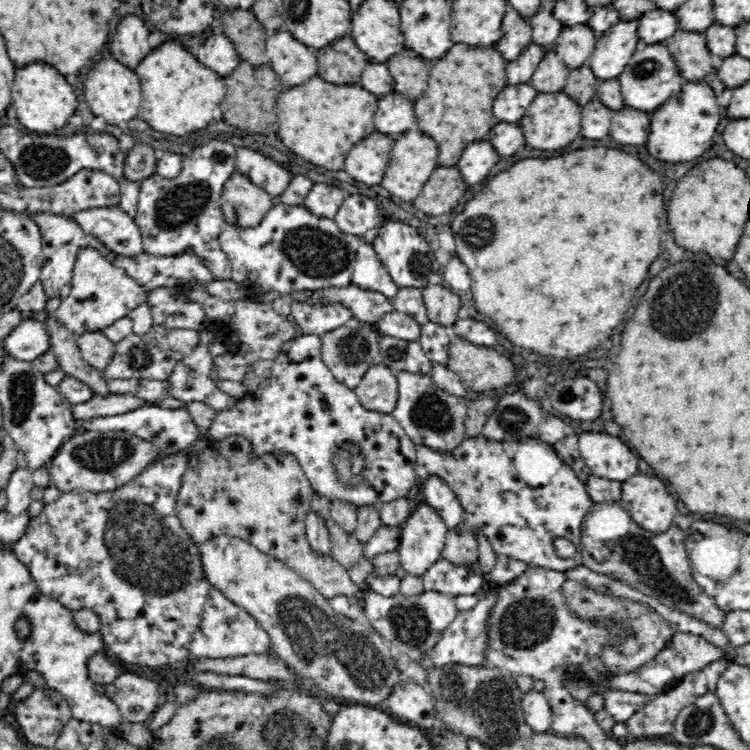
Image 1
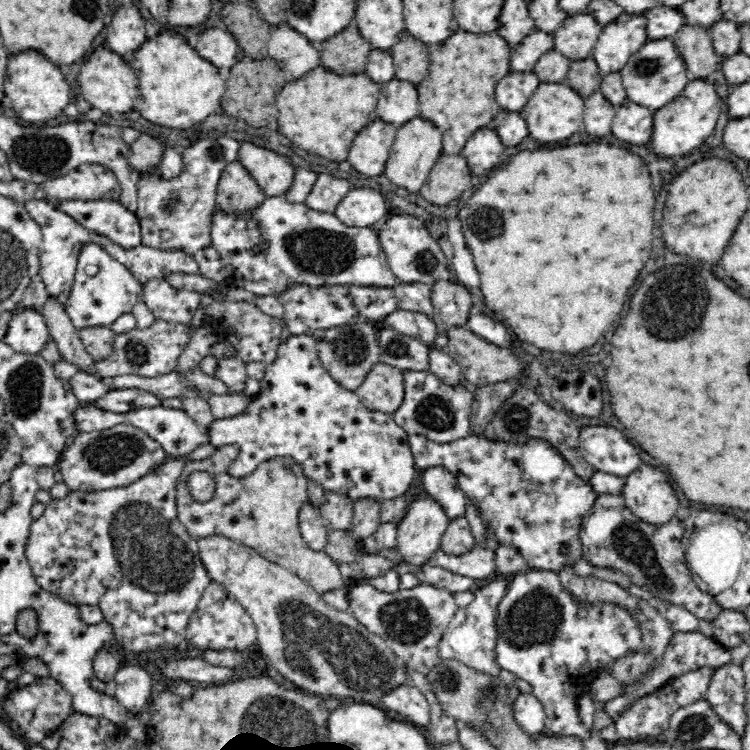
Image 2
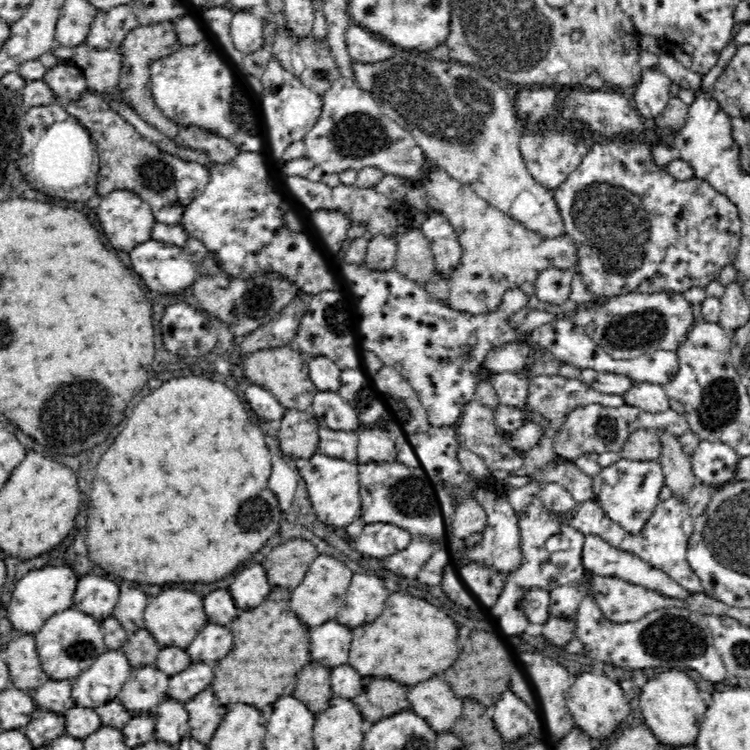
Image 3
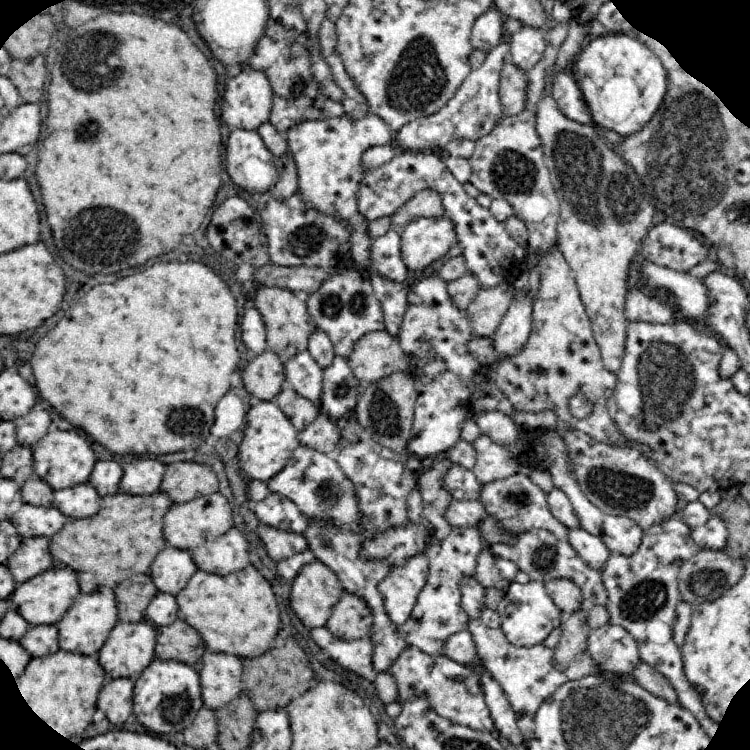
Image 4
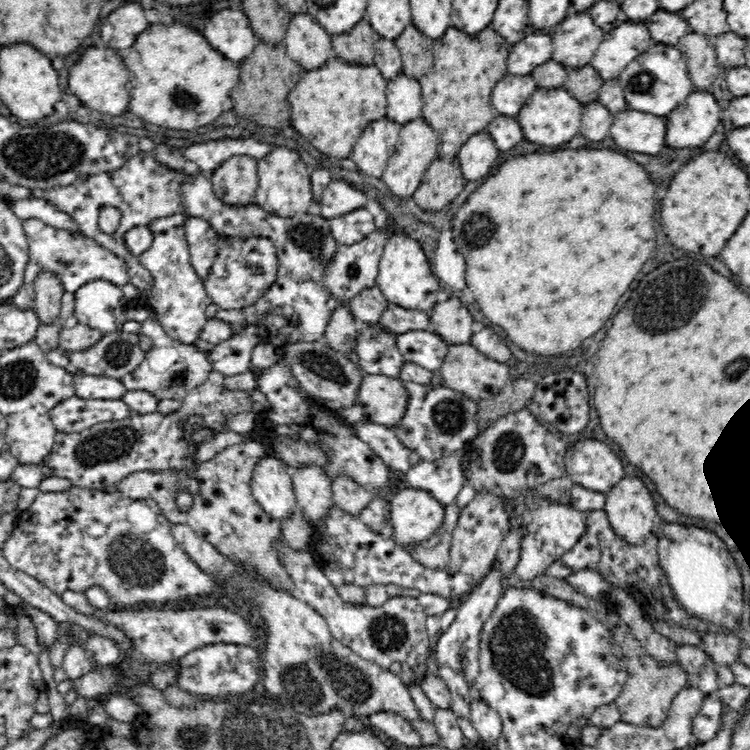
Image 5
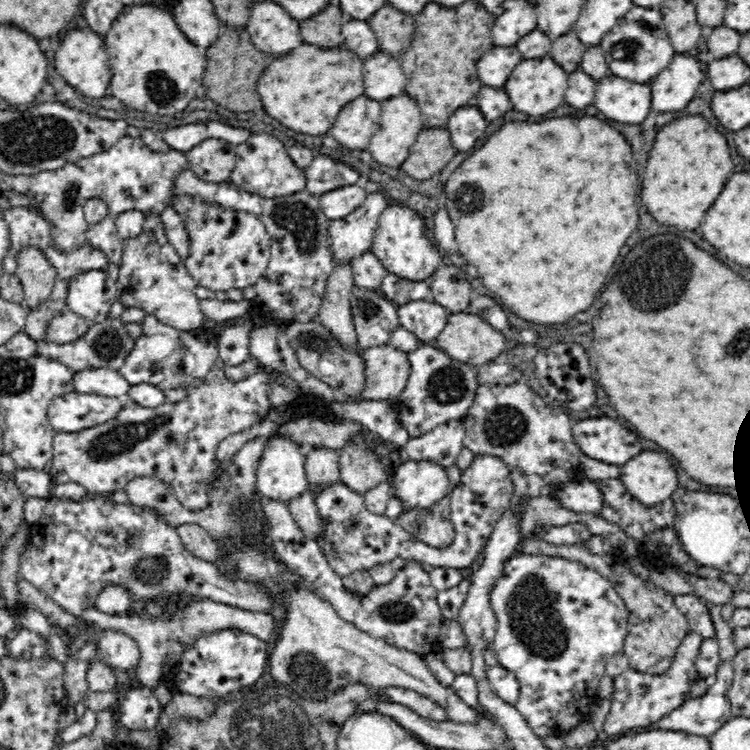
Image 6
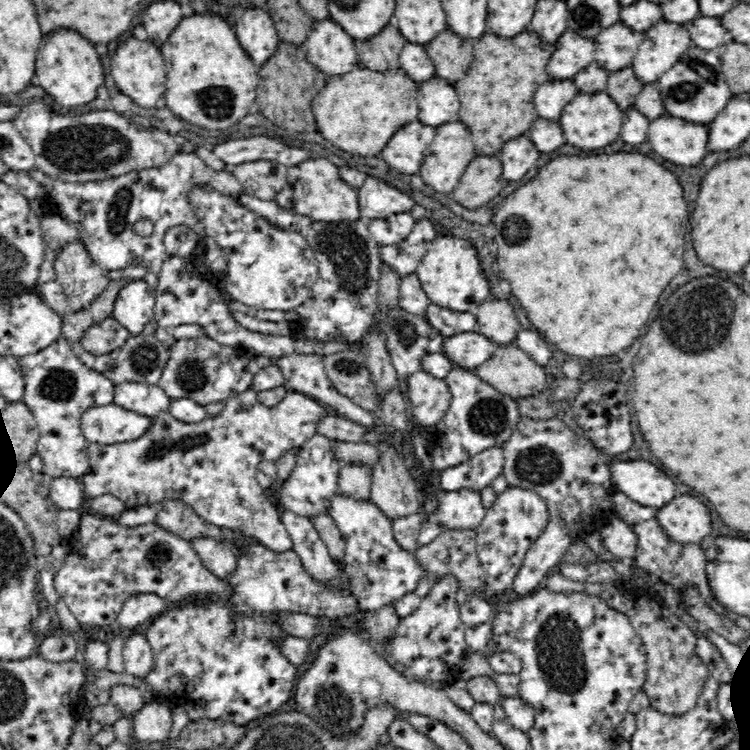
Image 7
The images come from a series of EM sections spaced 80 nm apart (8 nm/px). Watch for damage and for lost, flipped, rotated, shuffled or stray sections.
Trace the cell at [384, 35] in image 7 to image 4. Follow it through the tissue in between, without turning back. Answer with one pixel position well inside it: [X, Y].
[179, 641]

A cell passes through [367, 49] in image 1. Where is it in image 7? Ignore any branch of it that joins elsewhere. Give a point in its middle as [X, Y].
[421, 18]

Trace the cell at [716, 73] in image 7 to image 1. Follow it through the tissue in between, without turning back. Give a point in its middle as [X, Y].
[651, 75]

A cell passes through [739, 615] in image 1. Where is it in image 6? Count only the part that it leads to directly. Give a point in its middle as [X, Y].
[696, 612]

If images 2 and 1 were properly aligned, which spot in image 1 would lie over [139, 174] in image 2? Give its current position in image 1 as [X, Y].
[141, 179]

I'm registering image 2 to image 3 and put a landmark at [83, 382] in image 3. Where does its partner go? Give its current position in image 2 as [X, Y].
[670, 333]

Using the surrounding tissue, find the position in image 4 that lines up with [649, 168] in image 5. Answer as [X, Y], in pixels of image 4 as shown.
[26, 361]

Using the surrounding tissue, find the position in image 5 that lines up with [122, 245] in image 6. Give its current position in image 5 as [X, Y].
[135, 261]

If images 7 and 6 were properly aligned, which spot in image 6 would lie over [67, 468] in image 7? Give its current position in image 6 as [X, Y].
[33, 459]

